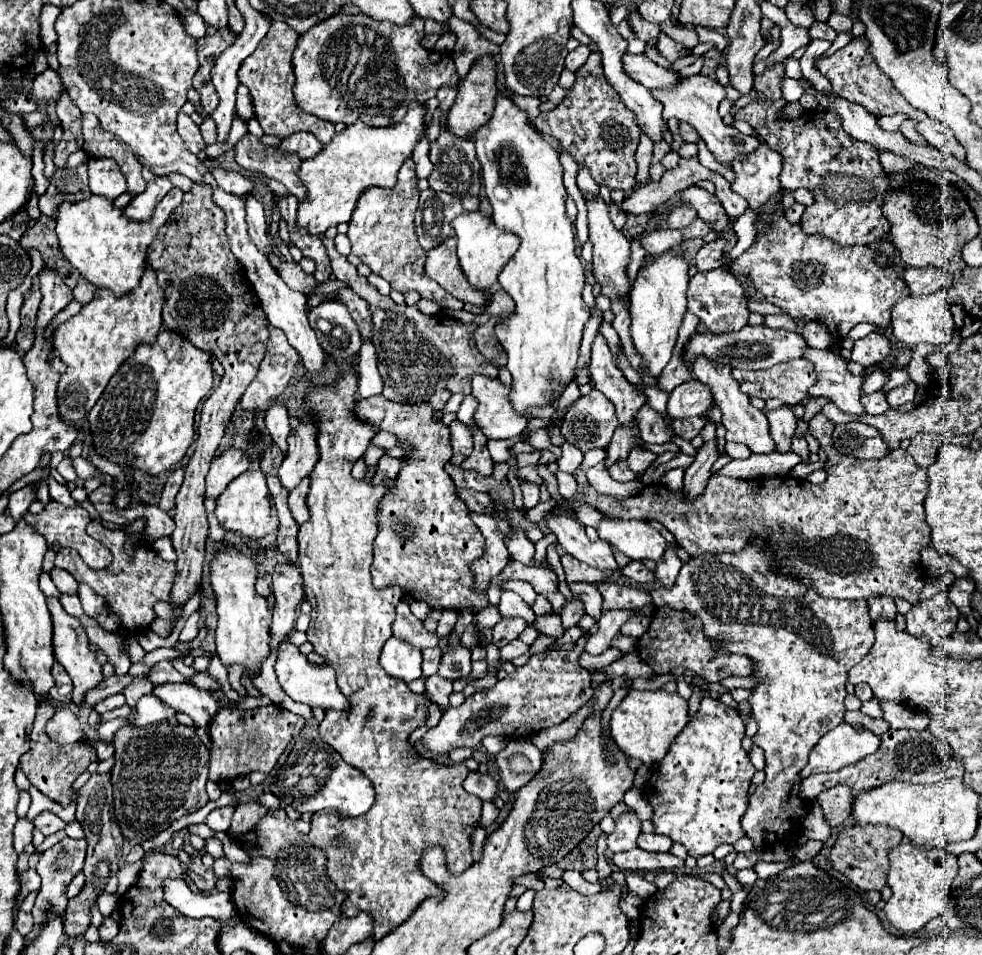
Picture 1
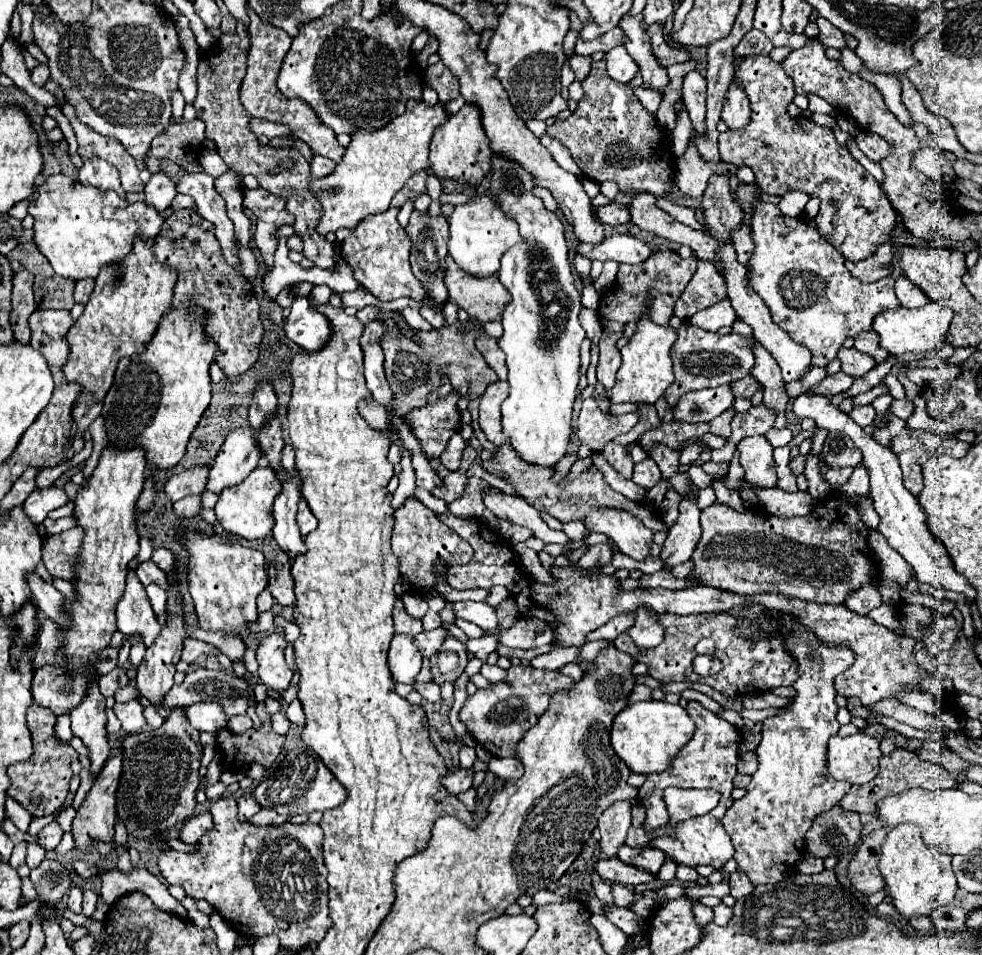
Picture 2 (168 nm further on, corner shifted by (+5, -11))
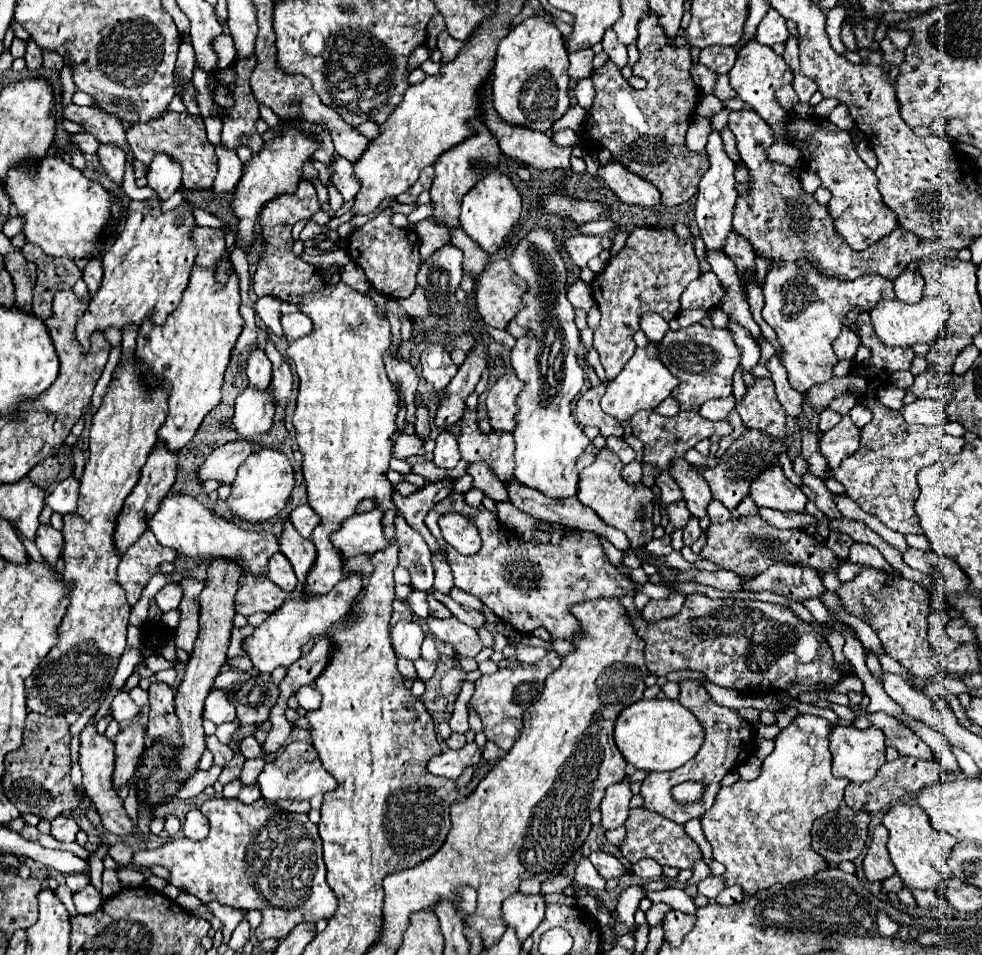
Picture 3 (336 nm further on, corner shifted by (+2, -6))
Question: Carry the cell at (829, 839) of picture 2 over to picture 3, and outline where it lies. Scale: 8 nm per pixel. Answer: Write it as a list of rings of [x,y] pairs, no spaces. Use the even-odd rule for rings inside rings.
[[[840,806],[836,812],[820,816],[812,826],[812,848],[828,862],[856,860],[866,846],[870,814]]]

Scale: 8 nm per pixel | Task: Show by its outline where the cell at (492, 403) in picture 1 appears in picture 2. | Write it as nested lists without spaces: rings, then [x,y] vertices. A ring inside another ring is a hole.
[[[497,381],[487,387],[481,395],[479,405],[479,425],[485,437],[495,445],[509,443],[507,437],[501,433],[501,403],[507,397],[507,381]]]

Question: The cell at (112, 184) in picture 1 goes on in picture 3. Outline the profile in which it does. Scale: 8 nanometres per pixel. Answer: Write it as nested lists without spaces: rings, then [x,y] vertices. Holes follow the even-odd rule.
[[[102,144],[98,148],[98,162],[100,162],[100,168],[106,172],[106,176],[116,186],[122,186],[122,182],[124,182],[124,166],[126,166],[124,152],[120,148],[114,148],[112,144]]]

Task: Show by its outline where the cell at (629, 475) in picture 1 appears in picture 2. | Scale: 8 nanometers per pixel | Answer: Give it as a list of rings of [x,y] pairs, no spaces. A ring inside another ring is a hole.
[[[607,443],[605,447],[603,447],[603,455],[607,457],[607,461],[613,465],[613,469],[619,473],[619,475],[623,475],[625,479],[631,479],[631,475],[633,475],[633,461],[631,461],[631,455],[629,455],[629,451],[627,451],[627,447],[621,447],[621,445],[617,445],[617,443]]]

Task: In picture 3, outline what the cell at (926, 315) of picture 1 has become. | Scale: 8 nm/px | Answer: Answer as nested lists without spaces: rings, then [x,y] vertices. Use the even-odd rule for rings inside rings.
[[[924,296],[918,304],[904,304],[900,300],[880,300],[870,312],[870,316],[878,338],[888,346],[912,346],[916,342],[932,346],[950,318],[950,308],[938,296]]]

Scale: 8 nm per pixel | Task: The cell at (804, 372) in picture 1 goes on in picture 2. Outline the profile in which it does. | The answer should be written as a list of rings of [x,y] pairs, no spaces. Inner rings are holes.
[[[748,375],[747,377],[735,381],[731,387],[733,387],[735,397],[747,397],[747,399],[751,399],[751,397],[755,395],[755,391],[759,389],[759,381],[752,375]]]

